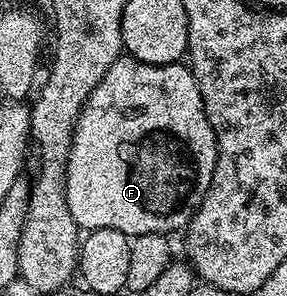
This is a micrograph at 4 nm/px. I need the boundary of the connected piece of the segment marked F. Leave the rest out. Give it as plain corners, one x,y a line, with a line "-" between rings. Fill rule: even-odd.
123,55
118,58
116,63
112,63
112,67
108,67
108,75
104,75
104,79
100,79
100,83
96,83
92,95
88,95
86,106
82,108
82,114
78,116
78,122
74,124
70,154
66,160
68,211
72,211
72,219
78,224
79,230
111,229
112,231
120,231
124,236
131,239
149,233
170,235
173,234
173,229
185,230
186,226
190,224
190,220
194,218
198,204
202,202
212,183
217,154
216,135
208,123
208,115
204,111
200,87
196,83
192,70
182,63
149,65
148,63
140,63
136,58
129,55

